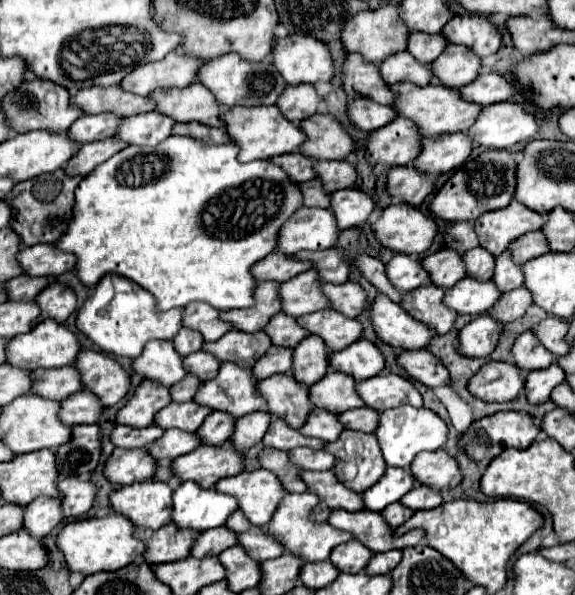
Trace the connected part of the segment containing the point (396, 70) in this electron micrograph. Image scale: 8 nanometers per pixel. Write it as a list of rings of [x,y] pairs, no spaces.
[[[394,53],[394,57],[388,57],[378,65],[382,79],[386,79],[390,85],[400,81],[410,81],[414,85],[428,85],[432,83],[434,75],[430,71],[430,65],[418,63],[410,53]]]

